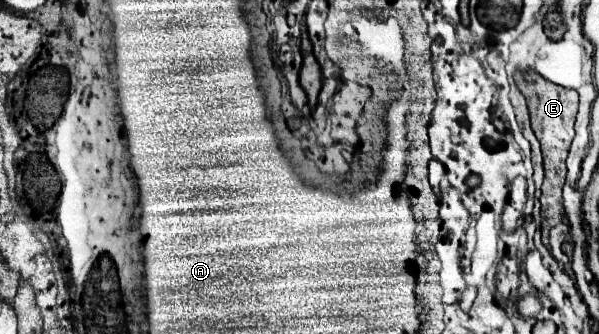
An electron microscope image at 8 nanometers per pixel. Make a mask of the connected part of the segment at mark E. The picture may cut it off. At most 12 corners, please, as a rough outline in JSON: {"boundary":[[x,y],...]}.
{"boundary":[[533,70],[513,74],[541,142],[541,230],[563,222],[565,158],[577,92]]}

